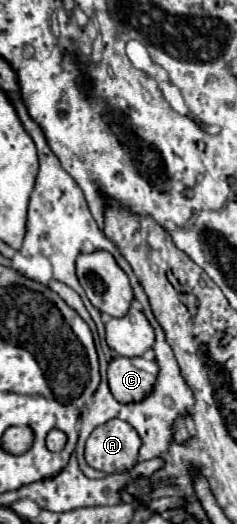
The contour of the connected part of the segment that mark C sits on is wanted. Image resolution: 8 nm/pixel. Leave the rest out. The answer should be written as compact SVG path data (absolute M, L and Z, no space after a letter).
M117 357L109 363L111 393L119 403L143 401L151 391L159 375L159 365L143 357Z

